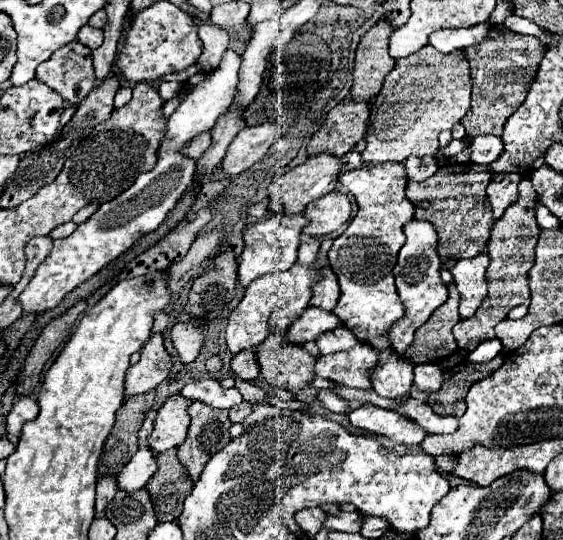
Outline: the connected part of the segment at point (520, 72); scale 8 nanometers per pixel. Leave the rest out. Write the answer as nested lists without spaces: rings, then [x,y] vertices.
[[[491,25],[487,37],[481,43],[461,51],[471,65],[473,79],[471,109],[461,119],[461,123],[467,129],[467,139],[473,139],[483,133],[499,135],[503,131],[503,123],[515,113],[515,107],[523,103],[529,85],[535,79],[545,49],[547,47],[537,37],[513,33],[503,25]]]

